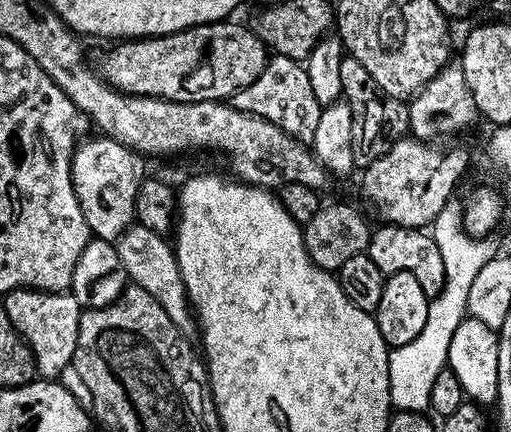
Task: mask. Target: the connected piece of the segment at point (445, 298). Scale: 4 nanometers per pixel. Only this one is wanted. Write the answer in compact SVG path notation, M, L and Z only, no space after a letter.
M449 204L435 217L433 237L437 248L441 248L441 260L445 263L445 284L441 292L429 301L429 316L425 316L425 328L421 328L421 336L409 344L394 347L388 353L389 360L389 396L395 410L426 411L430 407L429 391L433 388L433 380L437 380L437 372L447 366L449 340L453 332L468 317L467 297L473 285L473 276L481 272L481 268L493 257L493 250L487 240L476 240L463 229L463 219L458 205Z

